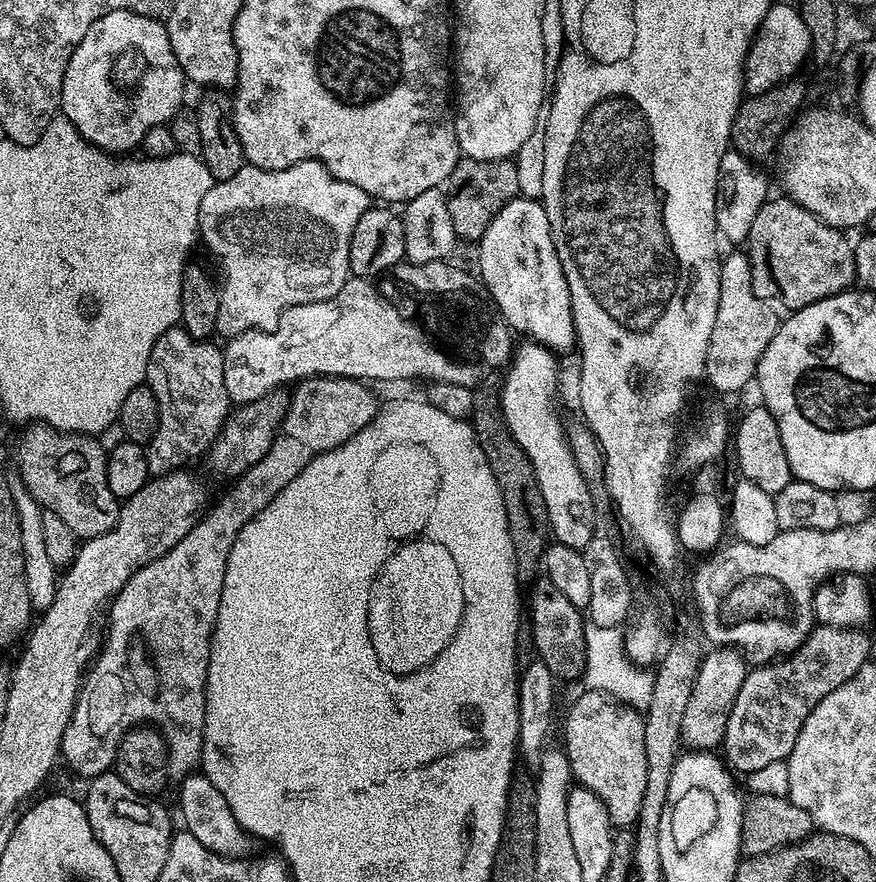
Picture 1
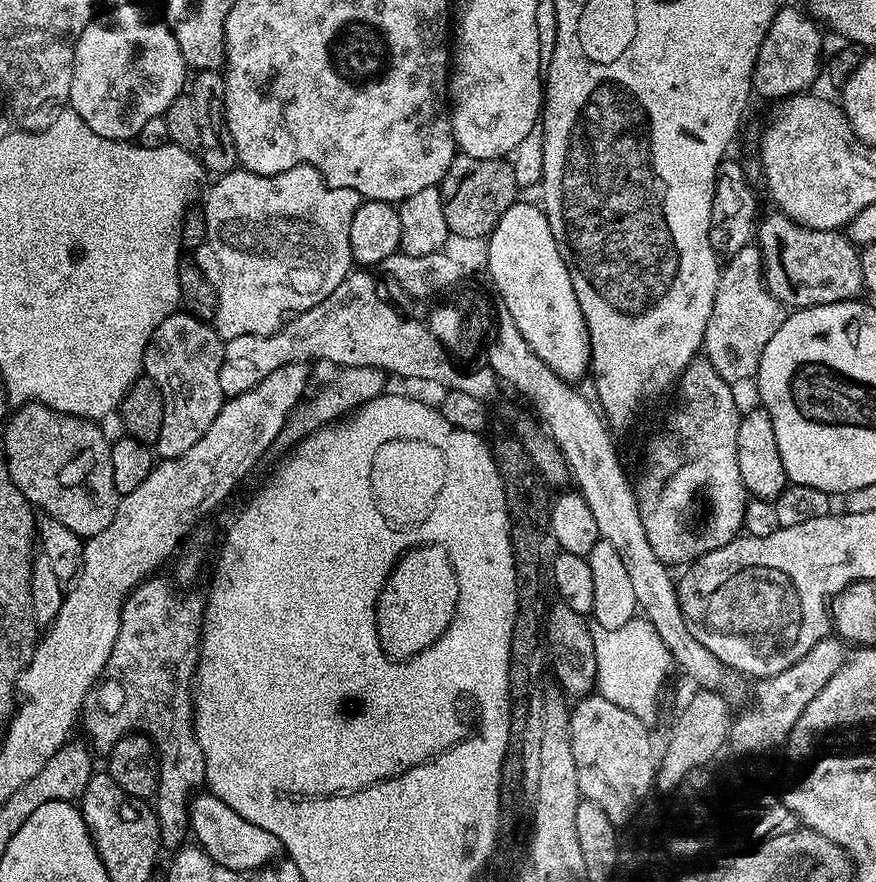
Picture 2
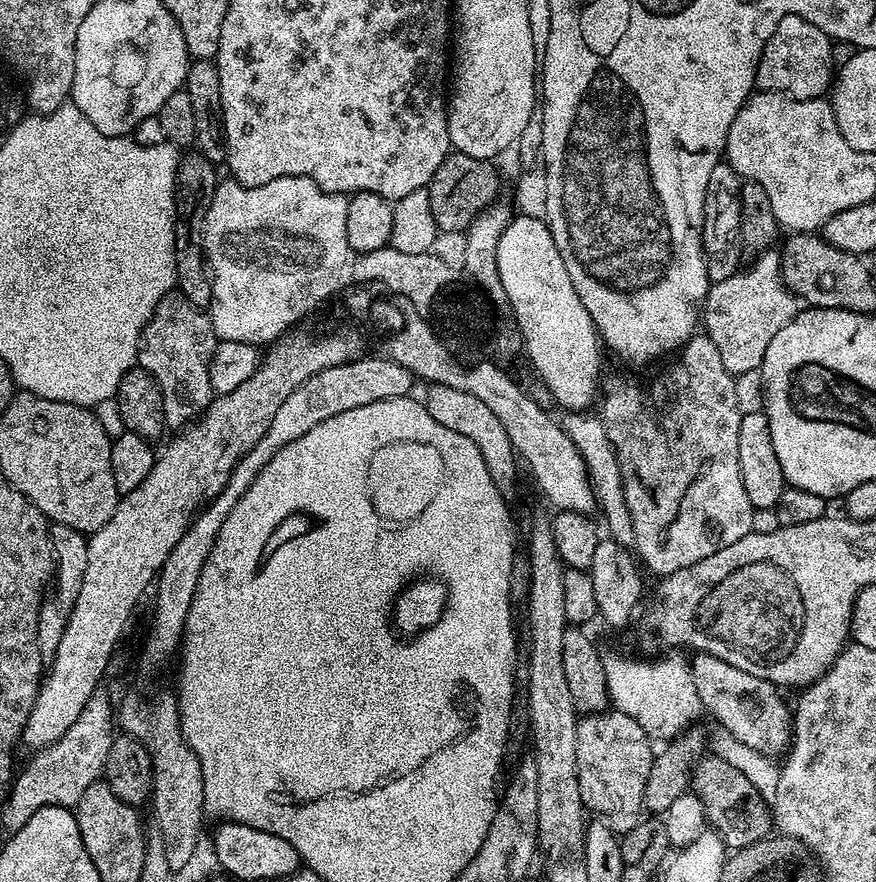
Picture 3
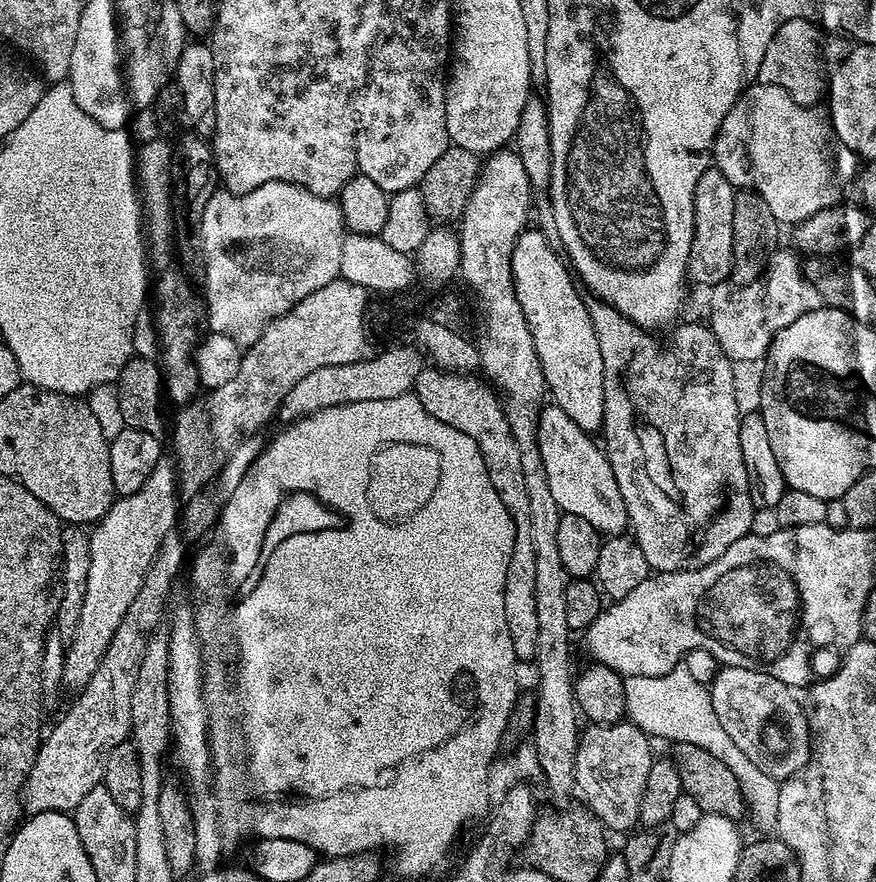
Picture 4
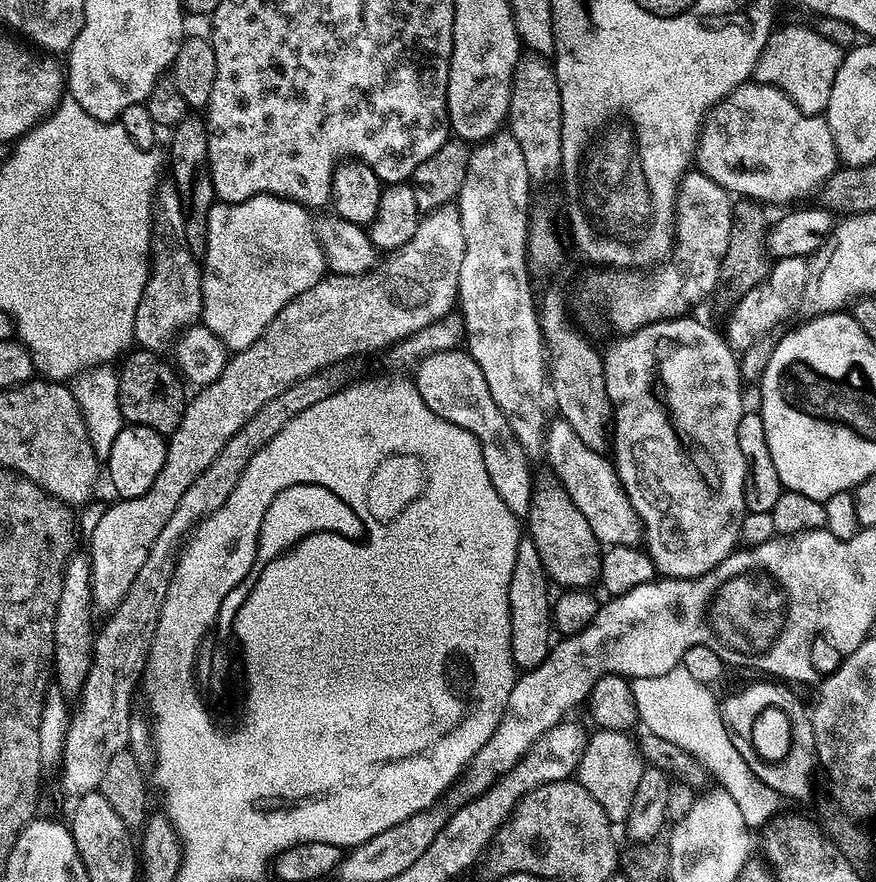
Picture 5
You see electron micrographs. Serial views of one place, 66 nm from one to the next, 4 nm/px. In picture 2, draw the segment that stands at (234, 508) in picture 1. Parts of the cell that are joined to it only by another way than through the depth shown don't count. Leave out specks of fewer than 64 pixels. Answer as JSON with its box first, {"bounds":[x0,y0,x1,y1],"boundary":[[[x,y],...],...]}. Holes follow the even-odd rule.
{"bounds":[82,574,206,850],"boundary":[[[164,574],[149,576],[124,599],[118,638],[114,638],[114,650],[110,650],[108,665],[104,667],[104,675],[100,677],[94,692],[97,706],[108,712],[108,721],[104,724],[102,713],[89,711],[83,717],[82,728],[84,724],[89,738],[92,739],[93,749],[103,746],[104,728],[112,742],[129,734],[143,734],[151,738],[160,758],[160,842],[165,849],[179,850],[185,847],[187,840],[184,839],[189,839],[190,836],[188,805],[206,784],[206,758],[202,754],[202,746],[198,746],[194,719],[194,681],[196,665],[200,663],[200,628],[204,624],[205,601],[196,596],[179,596],[175,592],[177,589],[173,581],[160,575]]]}

